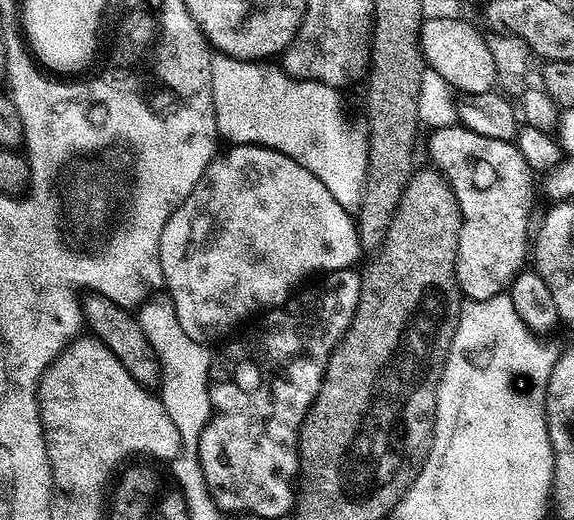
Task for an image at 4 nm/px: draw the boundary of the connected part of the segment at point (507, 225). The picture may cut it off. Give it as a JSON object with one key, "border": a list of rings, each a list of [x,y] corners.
{"border":[[[453,123],[429,134],[433,168],[445,178],[458,204],[458,260],[454,281],[470,301],[492,299],[503,292],[528,257],[526,219],[532,169],[510,141],[488,139]]]}

